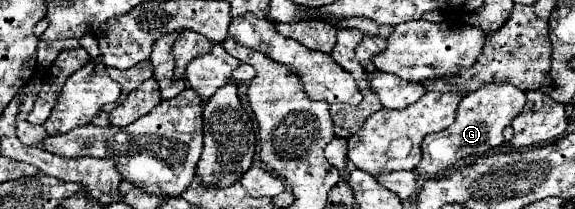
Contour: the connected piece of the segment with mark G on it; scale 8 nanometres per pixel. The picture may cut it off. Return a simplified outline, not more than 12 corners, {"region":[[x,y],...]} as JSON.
{"region":[[481,85],[423,139],[417,173],[439,177],[503,145],[515,85]]}

